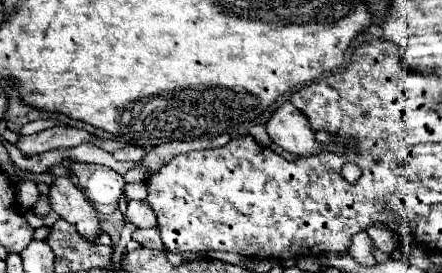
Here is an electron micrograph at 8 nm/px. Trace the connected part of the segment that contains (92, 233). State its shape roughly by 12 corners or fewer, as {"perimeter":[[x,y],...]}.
{"perimeter":[[69,164],[49,170],[53,210],[87,242],[101,234],[97,210],[71,182]]}

